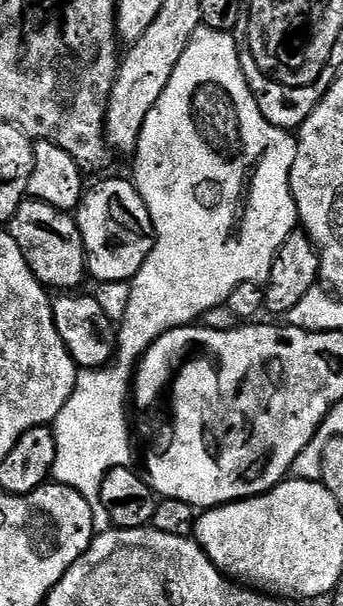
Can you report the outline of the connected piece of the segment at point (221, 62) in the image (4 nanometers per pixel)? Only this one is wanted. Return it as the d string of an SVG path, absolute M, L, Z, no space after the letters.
M200 27L197 33L191 38L191 42L187 46L187 50L183 50L183 58L179 58L179 66L175 66L175 74L171 74L171 82L167 82L167 90L163 90L163 94L159 94L159 102L155 102L155 106L151 110L151 114L147 114L147 118L143 122L143 130L141 137L137 143L137 151L135 159L137 165L133 168L131 179L137 186L138 194L145 200L147 210L151 214L151 222L153 223L153 249L147 258L147 262L143 262L143 266L137 271L133 277L131 284L128 281L123 283L100 283L94 291L94 296L102 307L103 312L115 322L119 322L119 355L112 362L105 365L104 368L94 368L92 370L78 371L77 381L73 387L71 398L63 406L63 410L59 410L56 420L53 421L51 427L55 434L55 462L51 473L52 479L59 484L71 486L79 494L83 494L83 498L93 498L92 520L93 528L96 533L107 532L112 529L110 515L107 514L107 508L101 503L101 487L103 486L103 478L113 468L127 468L134 462L133 460L133 436L129 433L129 412L125 407L131 404L131 381L135 375L134 362L140 361L156 340L176 328L193 326L198 323L197 320L203 316L202 325L215 330L233 330L242 327L243 320L232 312L231 308L226 306L226 300L232 294L237 286L241 283L257 283L264 285L271 274L271 266L273 260L277 257L278 250L283 246L283 242L298 227L297 219L297 203L291 194L291 166L295 162L295 154L297 153L297 138L292 131L276 128L271 122L267 122L267 118L263 118L263 114L257 105L257 99L253 97L253 91L249 88L247 78L241 69L241 52L239 44L233 41L234 37L227 32L216 32L207 27Z

